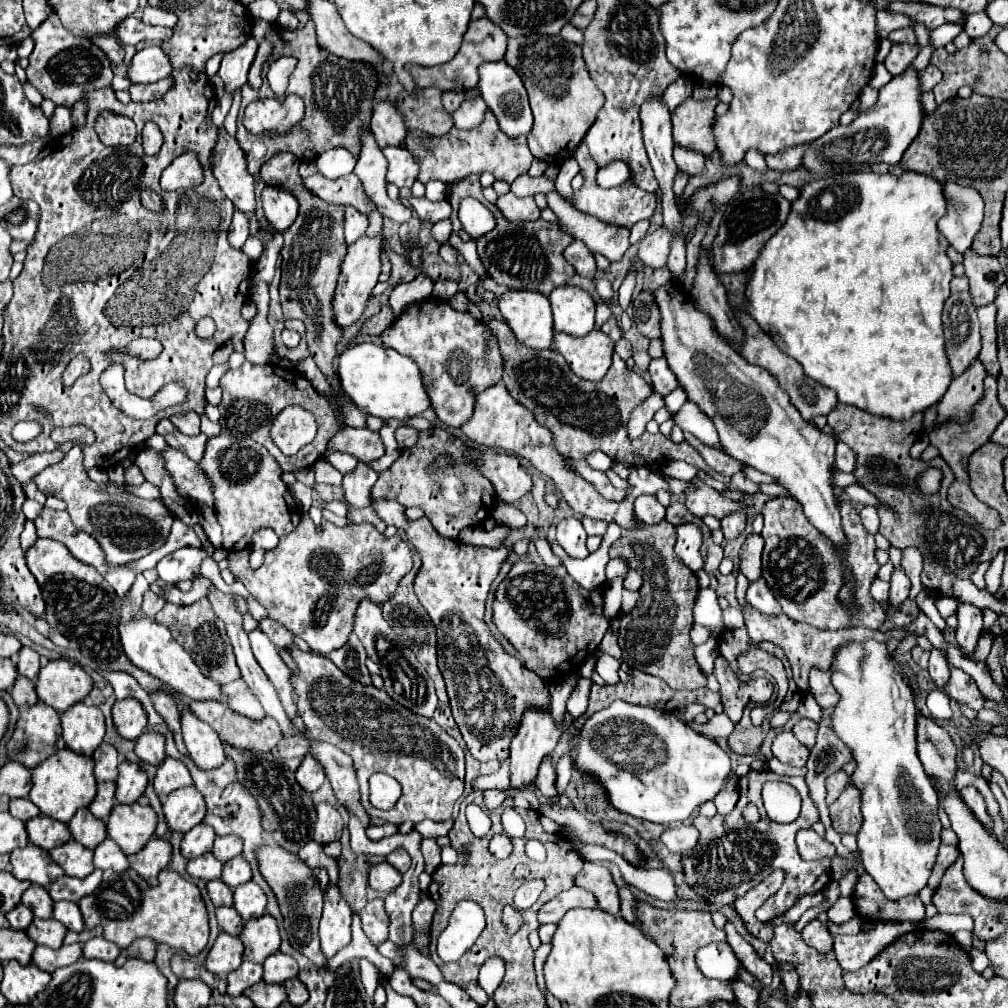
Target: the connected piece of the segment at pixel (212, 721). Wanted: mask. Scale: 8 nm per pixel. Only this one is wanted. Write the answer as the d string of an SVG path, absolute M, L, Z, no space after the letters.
M187 701L187 707L203 721L207 721L221 737L223 743L237 747L237 749L245 749L245 751L271 751L283 737L279 725L275 723L275 719L267 717L261 723L253 723L247 717L241 717L237 713L233 713L227 705L223 703L215 703L215 701Z

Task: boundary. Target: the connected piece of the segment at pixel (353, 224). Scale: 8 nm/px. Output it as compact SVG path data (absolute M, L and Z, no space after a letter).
M351 205L345 207L345 241L347 241L347 245L351 245L355 239L359 239L365 233L367 225L369 225L367 215L361 215Z

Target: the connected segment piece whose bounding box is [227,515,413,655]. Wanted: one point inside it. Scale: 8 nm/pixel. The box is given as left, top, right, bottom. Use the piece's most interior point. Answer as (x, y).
(309, 582)

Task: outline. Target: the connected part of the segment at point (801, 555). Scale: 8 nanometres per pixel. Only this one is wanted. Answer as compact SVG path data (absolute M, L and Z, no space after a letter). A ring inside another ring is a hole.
M775 497L769 499L763 507L765 515L765 527L763 527L763 577L769 583L769 587L775 593L775 599L779 601L785 615L789 615L795 621L809 623L817 629L855 629L855 627L869 627L879 629L885 621L885 613L881 611L879 603L871 599L869 585L871 579L875 579L879 571L879 563L875 559L875 539L869 535L859 519L859 513L849 501L839 501L839 513L841 523L845 531L847 545L843 547L843 553L839 553L839 547L833 545L831 539L821 535L805 517L803 507L791 499L791 497ZM847 569L853 575L855 587L855 605L849 609L839 601L839 591L843 587Z

